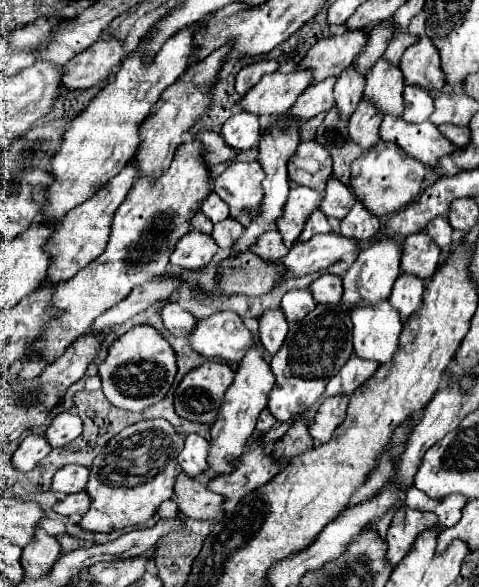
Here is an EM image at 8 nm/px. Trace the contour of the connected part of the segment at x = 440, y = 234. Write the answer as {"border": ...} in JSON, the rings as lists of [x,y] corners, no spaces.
{"border":[[[436,216],[436,218],[428,224],[426,232],[428,232],[428,236],[430,236],[442,250],[448,250],[448,246],[452,244],[452,226],[450,226],[448,220],[442,218],[442,216]]]}

